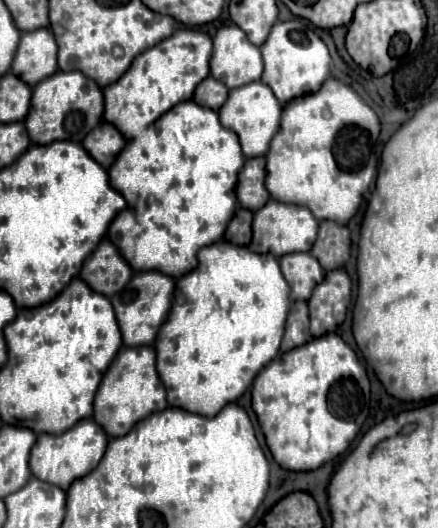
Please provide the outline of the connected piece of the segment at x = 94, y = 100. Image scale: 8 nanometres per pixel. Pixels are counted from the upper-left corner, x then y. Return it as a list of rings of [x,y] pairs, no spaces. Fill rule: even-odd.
[[[56,71],[32,89],[32,105],[24,125],[30,135],[30,141],[36,145],[52,143],[58,139],[80,143],[102,121],[102,111],[104,95],[92,79],[82,75],[80,71]]]

